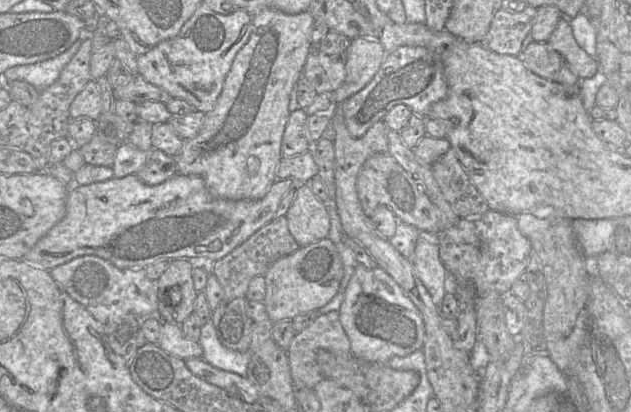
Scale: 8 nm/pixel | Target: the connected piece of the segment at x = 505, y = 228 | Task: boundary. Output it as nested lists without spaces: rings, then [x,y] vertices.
[[[491,209],[477,218],[463,218],[454,226],[441,230],[435,235],[435,242],[449,274],[461,282],[453,293],[460,299],[461,313],[457,318],[456,333],[451,337],[455,347],[468,355],[470,364],[470,355],[478,341],[476,299],[491,292],[500,295],[509,293],[512,284],[524,273],[531,260],[532,246],[520,232],[516,216]]]

